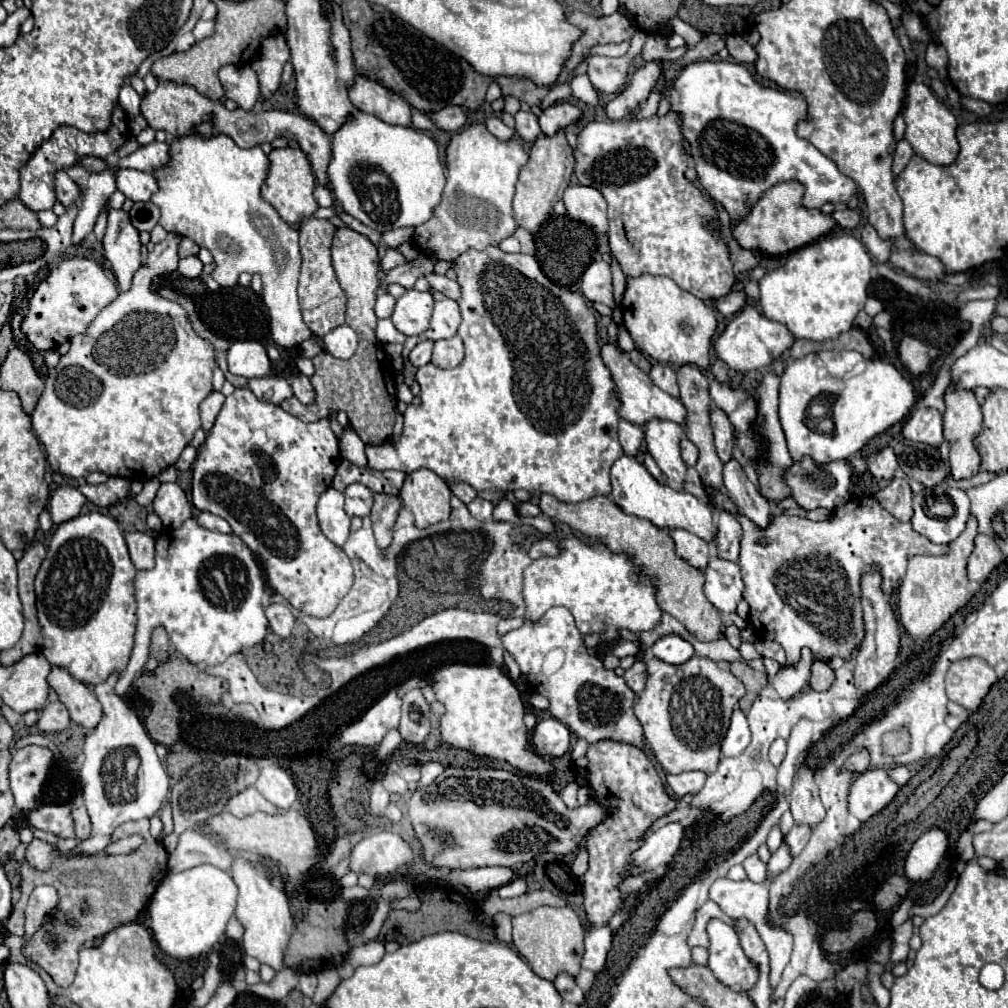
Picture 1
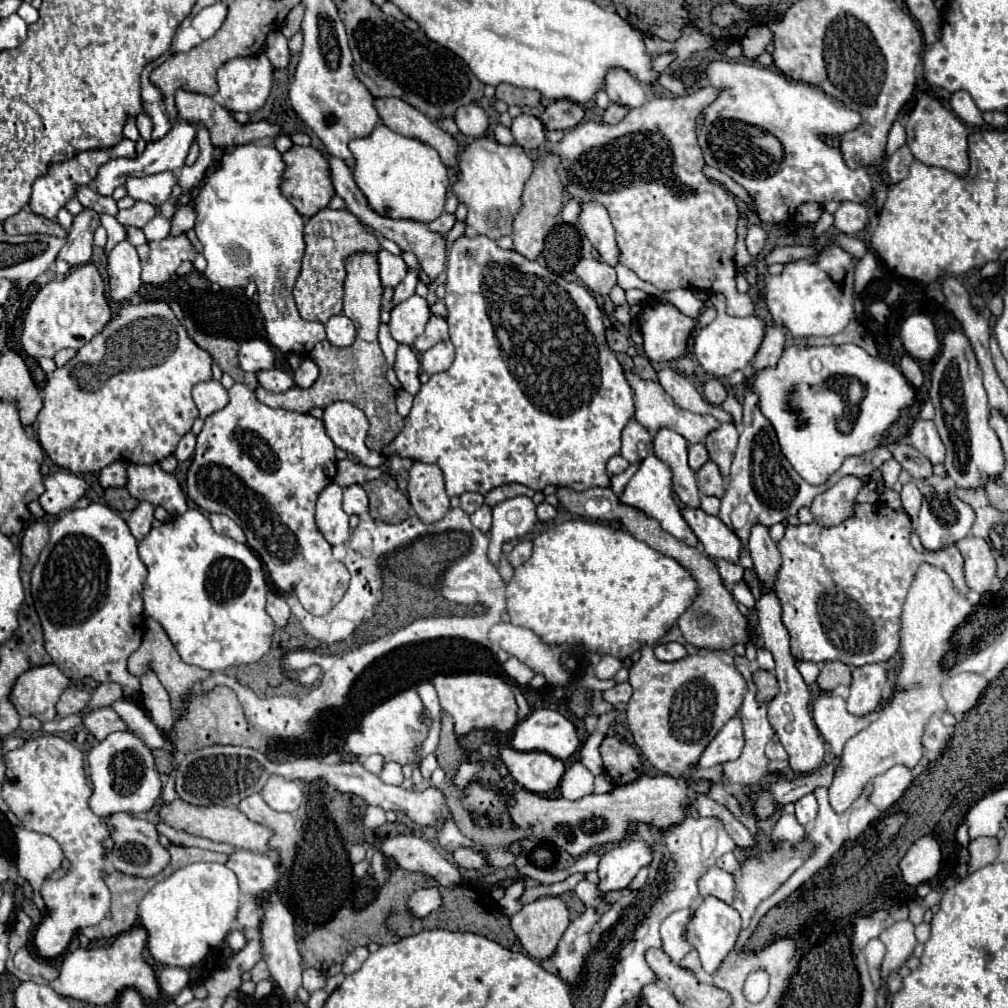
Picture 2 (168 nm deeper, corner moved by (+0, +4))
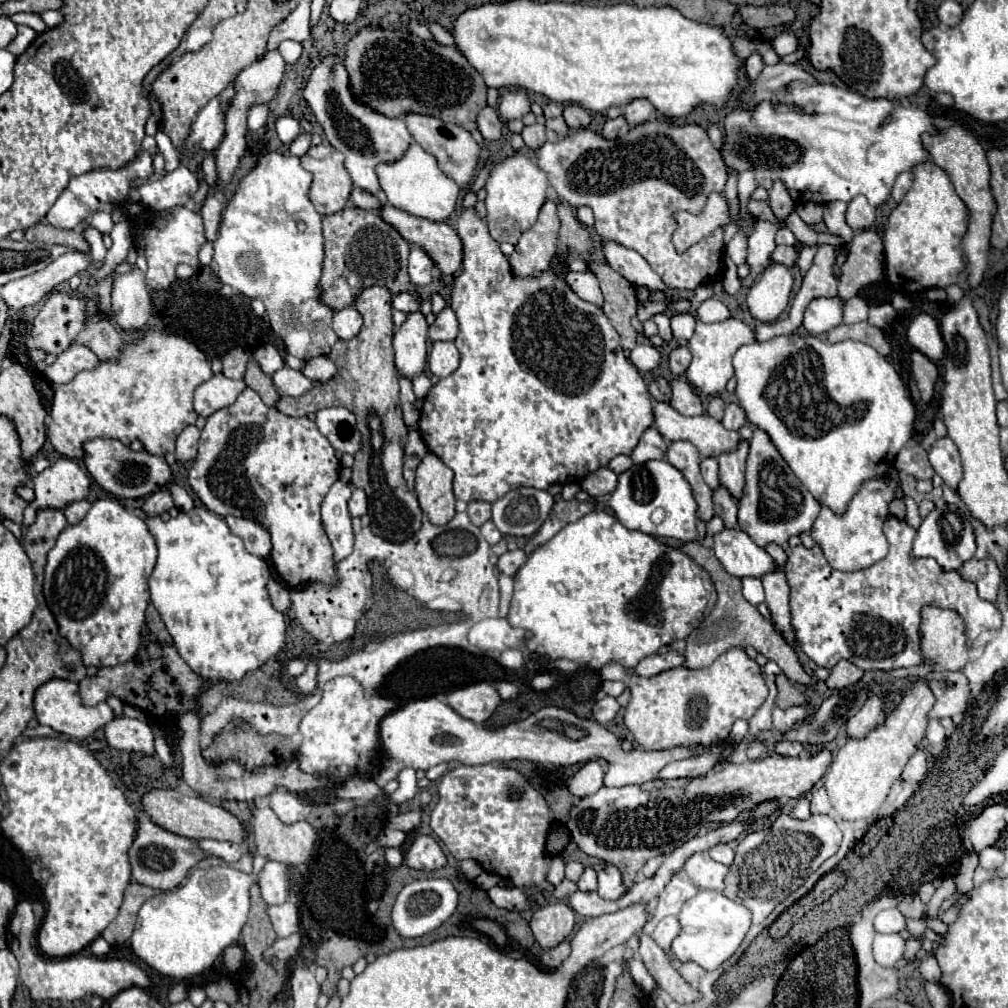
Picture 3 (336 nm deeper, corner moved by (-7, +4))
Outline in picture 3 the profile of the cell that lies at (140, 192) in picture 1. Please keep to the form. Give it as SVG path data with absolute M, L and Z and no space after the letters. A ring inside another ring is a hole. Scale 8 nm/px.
M179 165L173 173L167 173L157 181L141 185L139 197L149 211L159 213L165 209L173 209L177 205L185 205L189 197L195 195L197 187L199 187L197 175L185 165Z

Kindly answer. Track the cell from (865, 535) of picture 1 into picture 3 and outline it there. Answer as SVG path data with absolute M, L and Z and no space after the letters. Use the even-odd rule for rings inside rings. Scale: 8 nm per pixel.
M889 515L883 525L883 533L889 543L889 553L873 563L871 567L857 569L851 573L841 573L833 569L827 561L825 555L821 553L821 547L815 545L811 549L797 545L787 549L787 581L791 587L791 623L795 629L797 645L799 649L815 661L819 667L833 669L841 659L847 659L855 663L859 669L897 669L897 667L915 667L921 665L921 655L919 655L919 621L921 621L921 605L933 603L939 607L949 607L955 609L963 615L967 621L967 645L973 643L973 639L983 631L983 629L997 629L1001 627L1001 613L999 609L981 599L977 595L977 587L971 581L965 581L959 571L949 571L945 573L937 561L923 557L917 559L911 555L911 543L915 539L915 529L907 525L903 519L897 519ZM869 587L871 595L863 595L861 591Z

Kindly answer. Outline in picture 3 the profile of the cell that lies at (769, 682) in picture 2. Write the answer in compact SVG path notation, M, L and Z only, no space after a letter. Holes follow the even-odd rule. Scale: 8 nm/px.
M783 673L777 675L775 685L777 685L777 701L775 701L777 707L787 709L791 705L803 705L805 703L805 693L799 687L795 687L793 683L789 683L789 679Z

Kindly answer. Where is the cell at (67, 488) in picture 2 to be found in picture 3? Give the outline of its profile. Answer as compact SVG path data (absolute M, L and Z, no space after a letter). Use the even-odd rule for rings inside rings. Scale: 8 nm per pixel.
M61 457L49 469L33 477L35 499L24 510L23 526L32 525L39 509L65 509L75 501L87 499L89 483L87 471L81 469L77 461Z

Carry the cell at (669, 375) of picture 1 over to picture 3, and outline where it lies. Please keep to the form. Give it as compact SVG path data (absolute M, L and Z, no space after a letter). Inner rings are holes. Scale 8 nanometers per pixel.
M673 379L671 381L671 389L673 389L671 405L681 415L695 417L695 415L701 415L703 413L703 401L701 401L699 393L685 379Z

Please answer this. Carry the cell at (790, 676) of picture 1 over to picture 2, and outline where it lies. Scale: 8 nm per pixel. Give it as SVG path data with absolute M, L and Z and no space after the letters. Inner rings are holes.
M798 661L796 665L798 665L798 671L802 673L802 677L804 677L806 683L816 681L816 677L818 677L818 673L820 673L820 669L818 669L816 663L810 663L810 661Z

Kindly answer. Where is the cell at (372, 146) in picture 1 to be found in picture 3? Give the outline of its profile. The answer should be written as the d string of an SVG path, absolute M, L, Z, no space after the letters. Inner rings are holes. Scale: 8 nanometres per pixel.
M417 143L409 145L401 159L377 165L377 177L381 191L387 195L387 201L393 207L429 221L445 221L453 213L461 191L451 177L445 177L437 165L437 159Z

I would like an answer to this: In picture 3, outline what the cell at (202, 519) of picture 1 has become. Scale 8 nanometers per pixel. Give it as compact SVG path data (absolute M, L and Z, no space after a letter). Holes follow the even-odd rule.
M225 517L229 529L233 535L241 537L245 543L245 549L257 557L269 557L271 551L271 539L269 533L257 525L255 521L249 519L239 519L239 517Z

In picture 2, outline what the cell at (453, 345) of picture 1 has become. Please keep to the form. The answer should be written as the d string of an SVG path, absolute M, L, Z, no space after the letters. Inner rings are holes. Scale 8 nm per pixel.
M442 341L432 349L428 349L426 355L422 355L420 365L428 375L434 375L446 371L452 365L452 361L454 361L454 345L450 345L450 341Z

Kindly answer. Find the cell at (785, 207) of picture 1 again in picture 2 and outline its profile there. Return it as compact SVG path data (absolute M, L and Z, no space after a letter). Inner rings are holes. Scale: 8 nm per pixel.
M844 201L836 211L836 229L846 235L856 235L866 227L866 223L868 223L868 213L860 203Z

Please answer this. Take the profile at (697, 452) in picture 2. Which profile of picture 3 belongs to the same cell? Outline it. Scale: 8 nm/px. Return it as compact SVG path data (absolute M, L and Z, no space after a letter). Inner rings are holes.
M705 457L705 459L701 461L701 475L703 475L705 483L707 483L711 489L717 489L717 487L719 487L717 459L715 459L715 457Z

